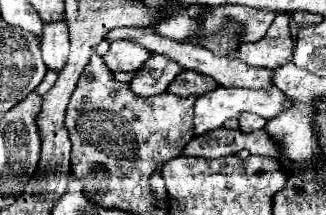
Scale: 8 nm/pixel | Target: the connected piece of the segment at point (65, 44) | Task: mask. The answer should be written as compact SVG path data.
M65 22L43 24L41 52L47 68L59 72L65 66L65 60L69 56L69 30Z

